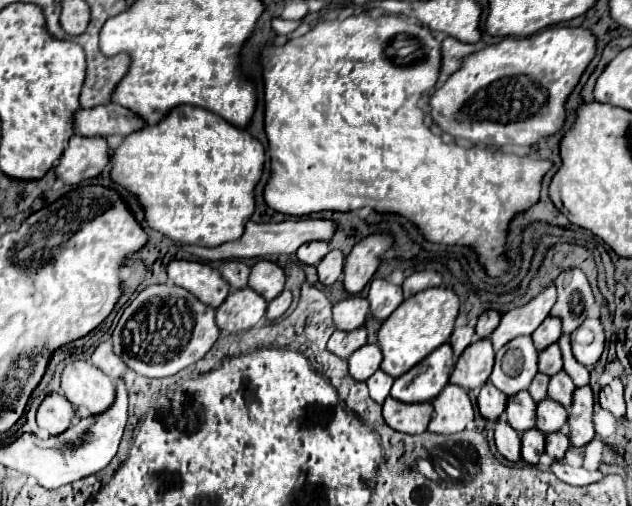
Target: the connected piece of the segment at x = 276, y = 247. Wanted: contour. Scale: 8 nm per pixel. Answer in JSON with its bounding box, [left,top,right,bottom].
[183,219,335,261]

